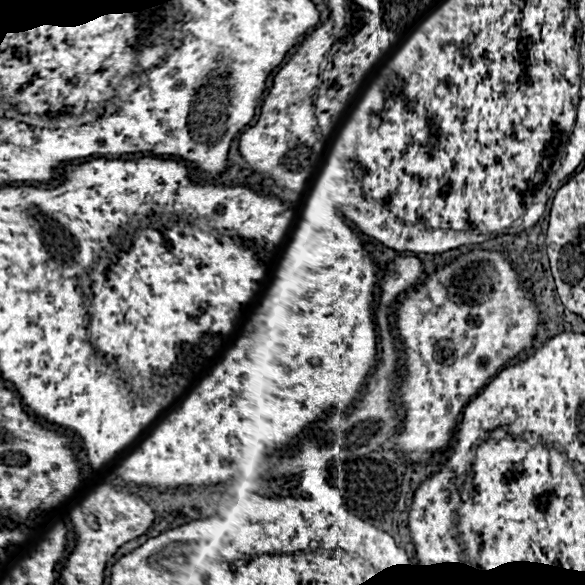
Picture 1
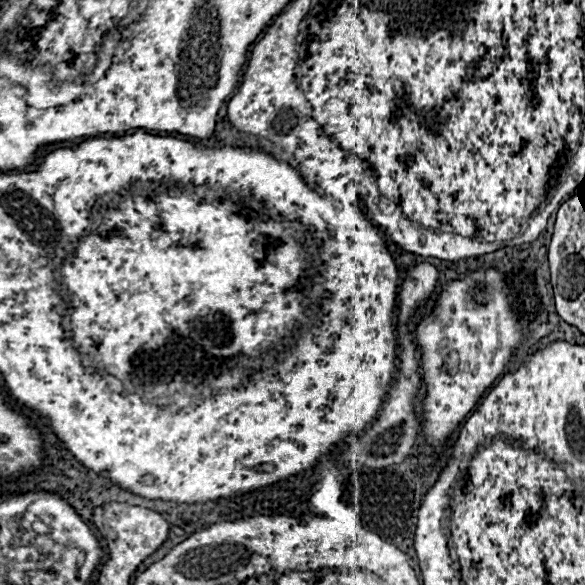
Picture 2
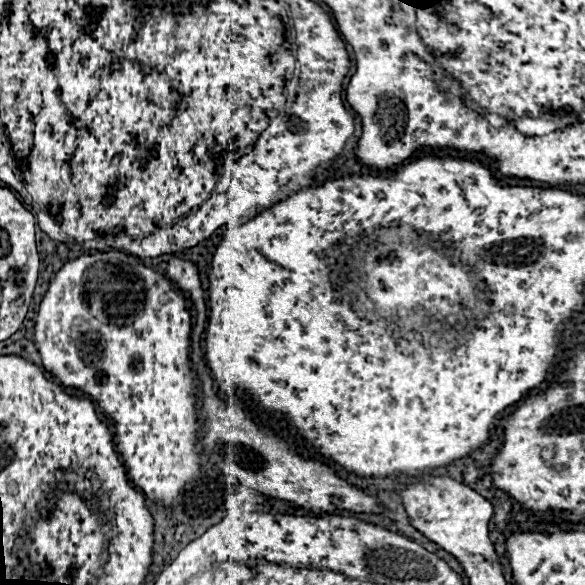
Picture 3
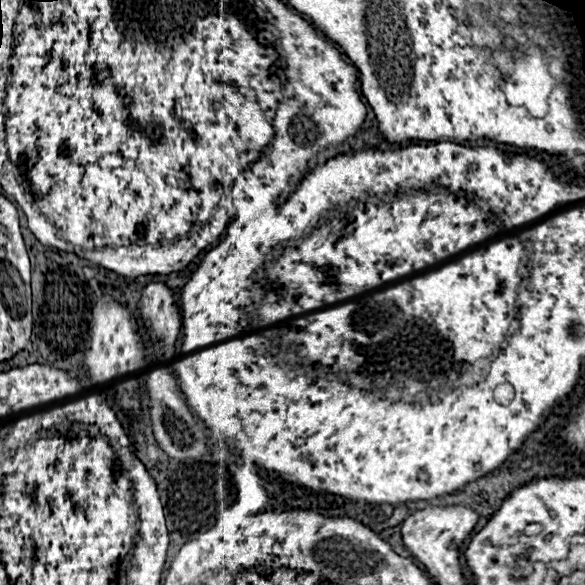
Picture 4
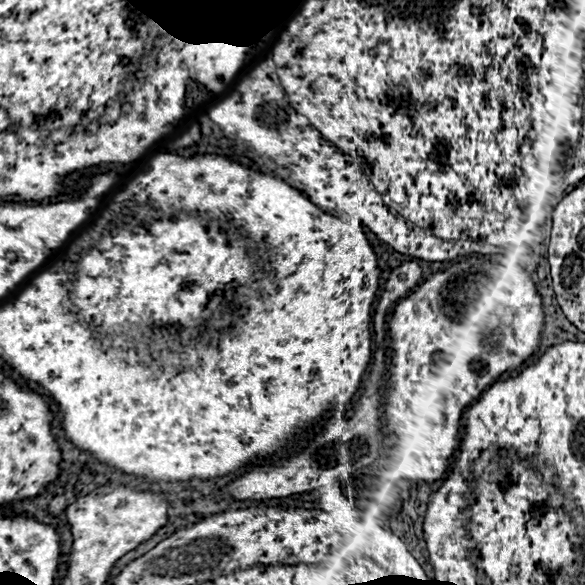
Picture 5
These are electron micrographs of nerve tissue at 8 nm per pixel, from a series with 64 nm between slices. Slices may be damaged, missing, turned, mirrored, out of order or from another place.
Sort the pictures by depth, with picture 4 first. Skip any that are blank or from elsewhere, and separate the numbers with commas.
4, 2, 1, 5, 3

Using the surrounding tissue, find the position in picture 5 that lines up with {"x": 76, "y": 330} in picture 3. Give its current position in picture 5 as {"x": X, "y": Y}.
{"x": 507, "y": 320}

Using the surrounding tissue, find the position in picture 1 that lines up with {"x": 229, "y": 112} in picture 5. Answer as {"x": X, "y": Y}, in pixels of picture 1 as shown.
{"x": 261, "y": 157}

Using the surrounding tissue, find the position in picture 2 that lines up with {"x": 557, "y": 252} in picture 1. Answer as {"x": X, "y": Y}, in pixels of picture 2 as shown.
{"x": 557, "y": 265}

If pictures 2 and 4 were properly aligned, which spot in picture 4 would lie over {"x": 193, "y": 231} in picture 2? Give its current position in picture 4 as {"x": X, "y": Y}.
{"x": 397, "y": 251}

